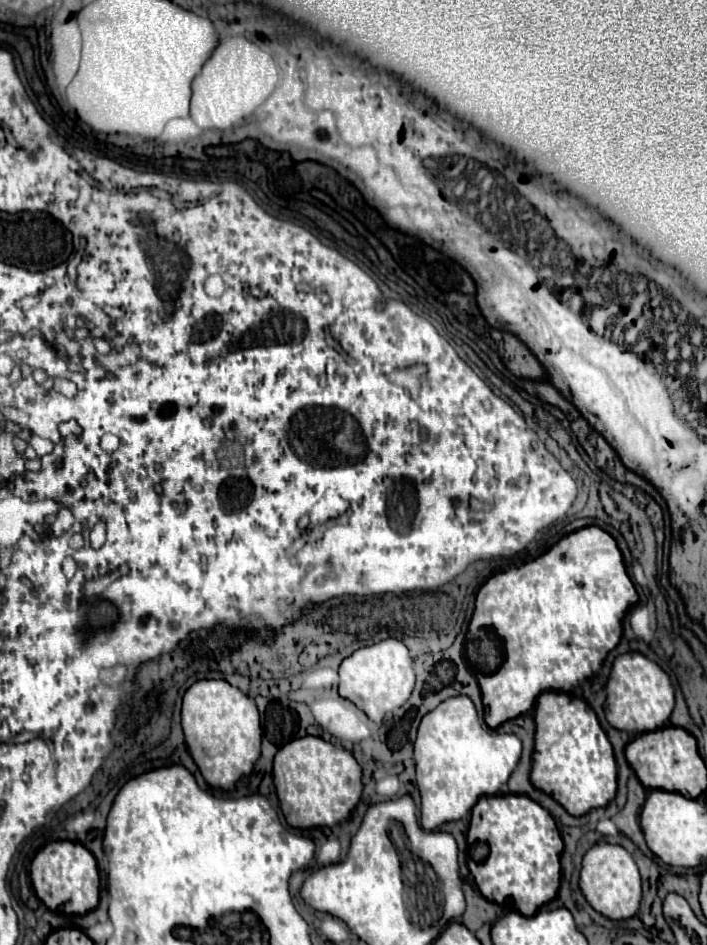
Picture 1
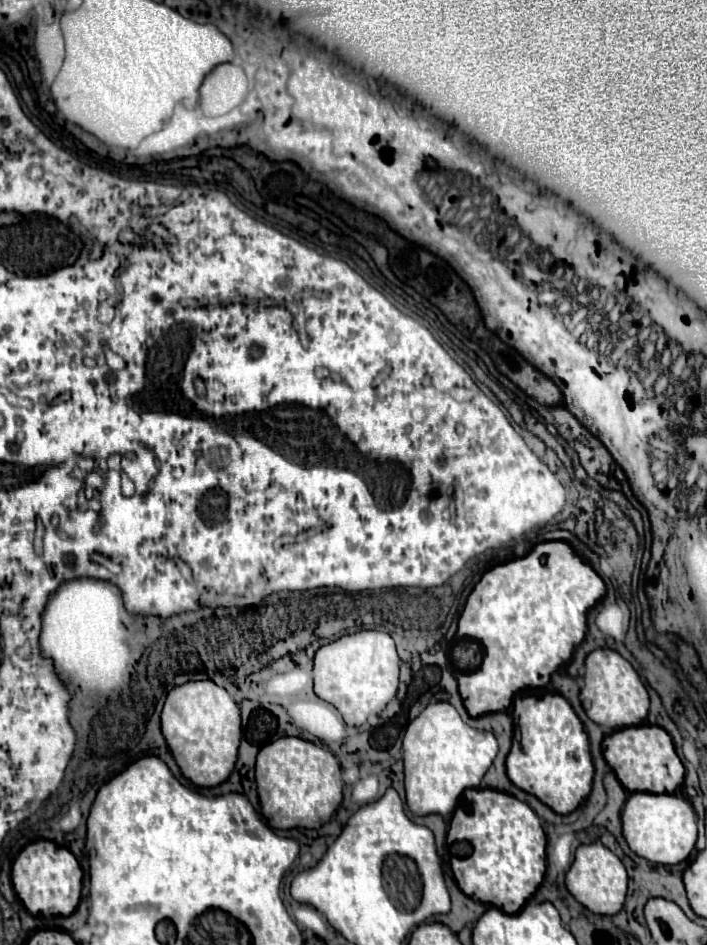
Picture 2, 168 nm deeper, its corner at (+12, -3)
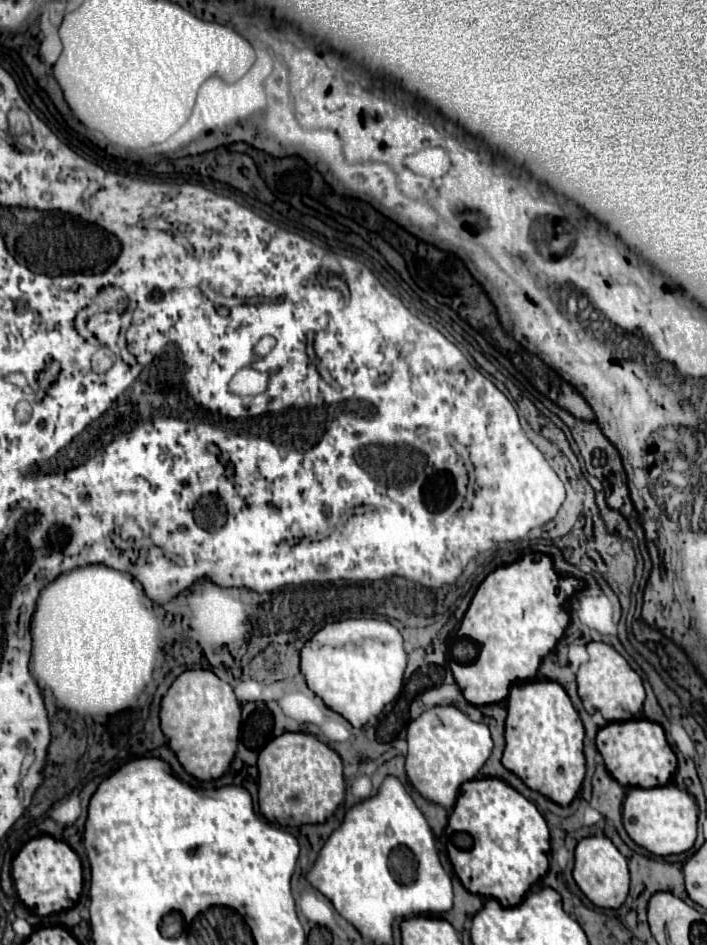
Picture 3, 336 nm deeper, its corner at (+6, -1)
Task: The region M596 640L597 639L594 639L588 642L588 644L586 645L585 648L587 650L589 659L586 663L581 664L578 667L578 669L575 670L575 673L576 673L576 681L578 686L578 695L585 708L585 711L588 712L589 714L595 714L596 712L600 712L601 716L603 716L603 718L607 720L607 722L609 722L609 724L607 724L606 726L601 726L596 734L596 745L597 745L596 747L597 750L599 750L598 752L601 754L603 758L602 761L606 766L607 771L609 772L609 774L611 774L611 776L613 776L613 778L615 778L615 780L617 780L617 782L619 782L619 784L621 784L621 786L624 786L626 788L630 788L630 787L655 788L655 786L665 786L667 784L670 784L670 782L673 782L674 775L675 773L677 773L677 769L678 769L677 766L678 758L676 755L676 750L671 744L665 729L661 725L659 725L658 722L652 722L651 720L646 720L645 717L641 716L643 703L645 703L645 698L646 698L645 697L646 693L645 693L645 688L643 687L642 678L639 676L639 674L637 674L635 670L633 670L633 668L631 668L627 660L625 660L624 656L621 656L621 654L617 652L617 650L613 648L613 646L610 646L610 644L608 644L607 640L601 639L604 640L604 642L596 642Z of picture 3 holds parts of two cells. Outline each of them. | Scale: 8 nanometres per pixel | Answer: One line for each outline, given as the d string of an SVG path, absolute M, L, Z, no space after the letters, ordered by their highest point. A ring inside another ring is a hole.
M596 640L588 642L585 647L589 656L588 661L575 670L578 695L585 711L589 714L600 712L609 723L640 718L646 698L642 678L607 640Z
M645 717L601 726L596 734L596 745L609 774L626 788L665 786L673 782L677 773L678 758L668 734L658 722Z

